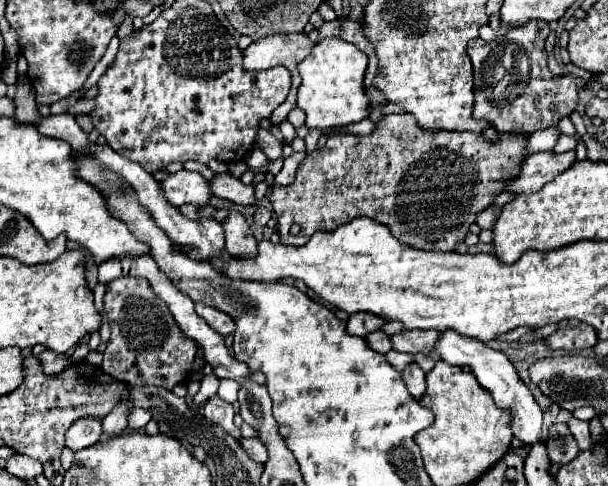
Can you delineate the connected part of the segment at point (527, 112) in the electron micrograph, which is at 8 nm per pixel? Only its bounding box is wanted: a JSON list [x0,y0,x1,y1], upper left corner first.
[467,20,579,134]

